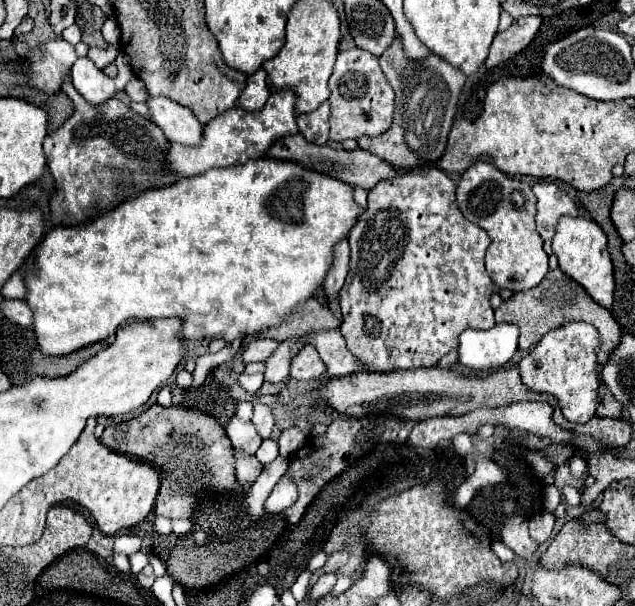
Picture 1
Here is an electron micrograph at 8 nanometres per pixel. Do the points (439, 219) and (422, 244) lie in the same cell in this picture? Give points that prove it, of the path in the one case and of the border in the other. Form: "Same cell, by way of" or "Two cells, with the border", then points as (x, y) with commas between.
Same cell, by way of (424, 231), (418, 238)

